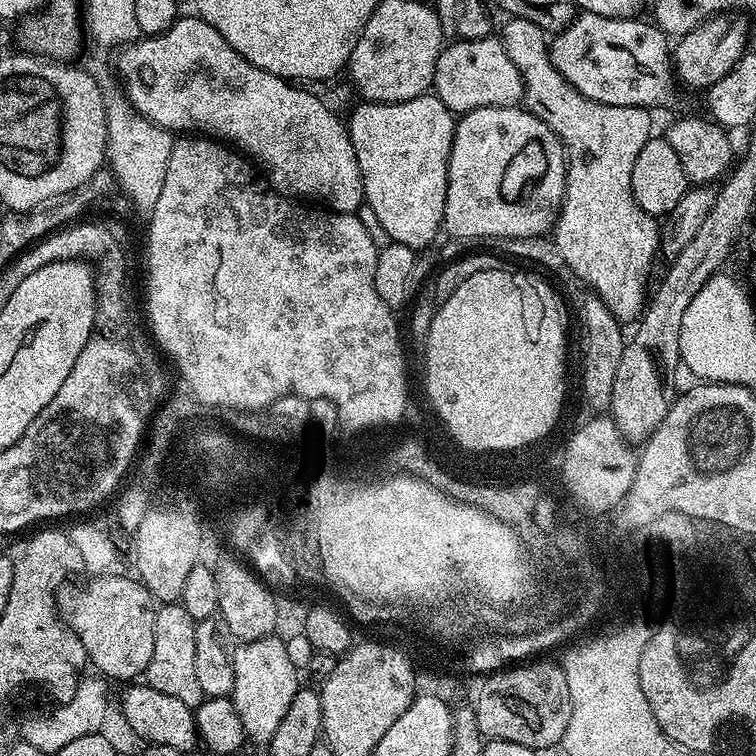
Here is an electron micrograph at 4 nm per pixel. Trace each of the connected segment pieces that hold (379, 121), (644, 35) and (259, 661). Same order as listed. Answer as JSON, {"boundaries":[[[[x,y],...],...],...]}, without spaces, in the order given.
{"boundaries":[[[[425,94],[401,104],[364,102],[359,106],[361,108],[351,109],[352,121],[347,121],[346,127],[354,146],[366,208],[369,208],[367,211],[378,220],[381,233],[391,243],[421,250],[442,232],[448,189],[448,159],[456,133],[454,113],[434,94]]],[[[580,12],[568,27],[550,40],[554,66],[588,100],[610,106],[656,110],[676,92],[674,56],[667,32],[641,18],[611,20],[598,14]]],[[[276,639],[249,640],[241,643],[237,652],[231,653],[234,682],[230,699],[242,718],[245,737],[260,746],[272,739],[278,722],[286,718],[286,710],[290,710],[290,702],[294,702],[294,694],[302,687],[287,646]]]]}

